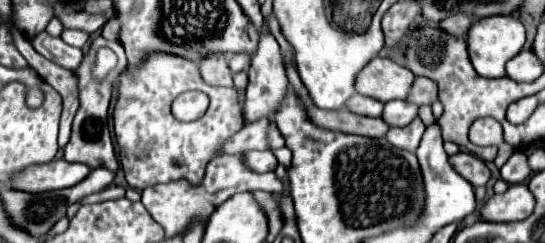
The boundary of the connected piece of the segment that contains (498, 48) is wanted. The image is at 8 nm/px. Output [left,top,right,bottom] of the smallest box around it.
[466,16,526,78]

